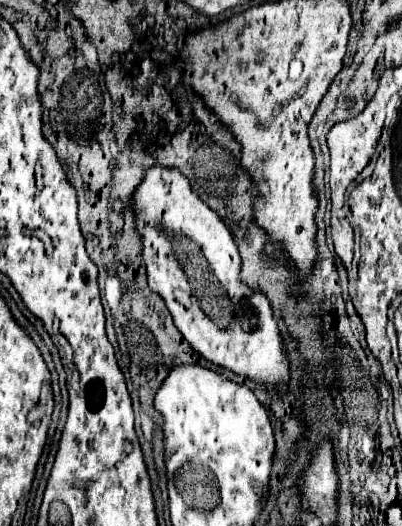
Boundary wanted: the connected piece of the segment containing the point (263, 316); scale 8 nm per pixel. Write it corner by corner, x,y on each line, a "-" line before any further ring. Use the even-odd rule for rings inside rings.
152,165
148,169
142,185
134,193
134,209
144,245
148,285
168,305
182,337
206,361
254,381
270,397
284,401
290,395
292,381
288,351
272,315
270,301
262,291
250,289
240,279
242,257
226,223
206,203
200,201
200,197
192,191
190,181
182,173
176,169
162,169
160,165

